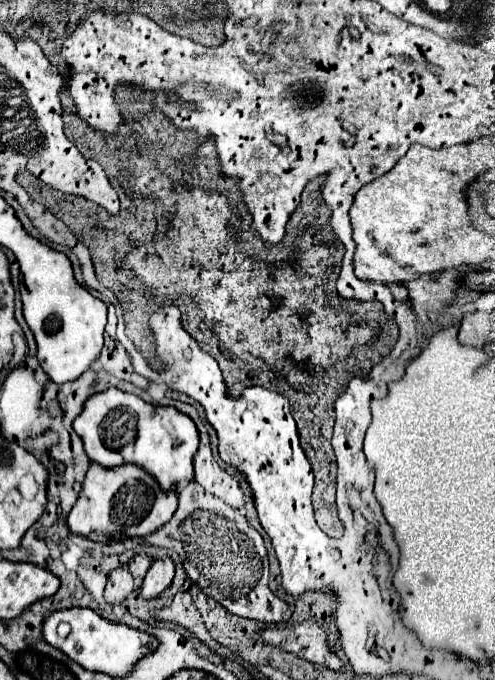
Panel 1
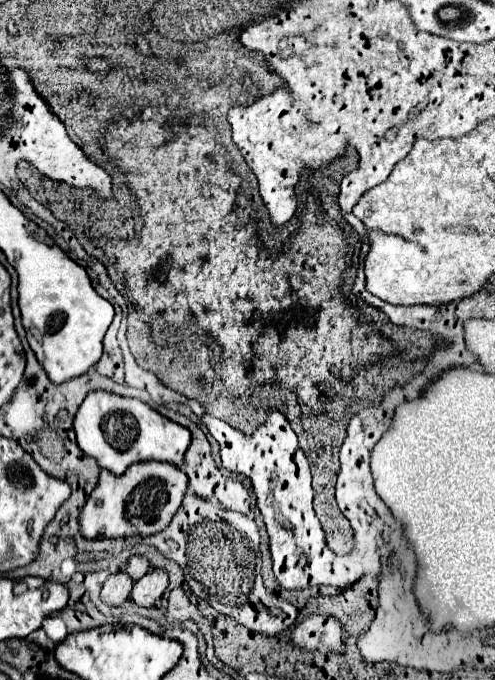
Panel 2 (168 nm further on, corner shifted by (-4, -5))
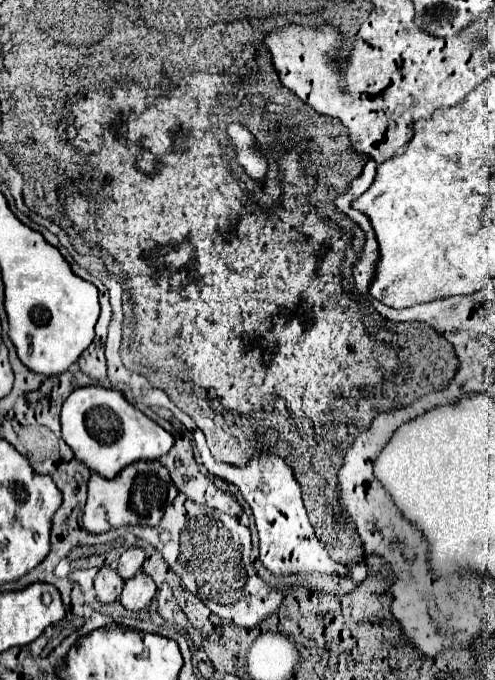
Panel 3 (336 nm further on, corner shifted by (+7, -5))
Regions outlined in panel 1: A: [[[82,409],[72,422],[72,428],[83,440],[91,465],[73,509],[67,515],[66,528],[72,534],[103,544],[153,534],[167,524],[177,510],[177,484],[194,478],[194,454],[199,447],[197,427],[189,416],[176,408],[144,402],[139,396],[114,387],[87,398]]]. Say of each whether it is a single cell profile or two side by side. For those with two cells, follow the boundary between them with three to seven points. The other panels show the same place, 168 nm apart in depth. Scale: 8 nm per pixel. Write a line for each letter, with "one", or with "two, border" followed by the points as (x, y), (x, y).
A: two, border (91, 461), (107, 467), (136, 463), (146, 469), (164, 489), (175, 489)

